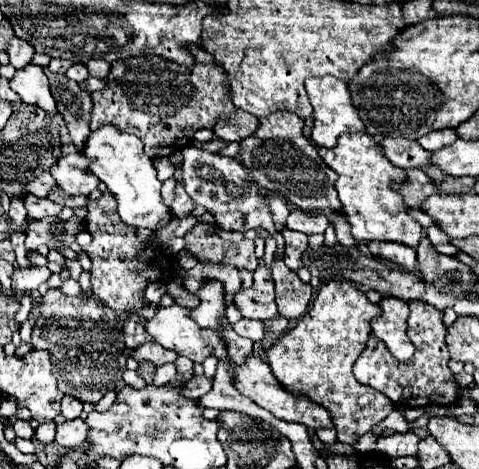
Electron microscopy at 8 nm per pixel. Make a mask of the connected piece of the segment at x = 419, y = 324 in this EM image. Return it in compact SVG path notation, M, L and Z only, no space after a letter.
M410 301L410 315L412 323L408 323L408 337L416 345L416 353L412 361L400 363L390 357L386 347L378 339L370 339L366 351L360 355L360 359L354 365L354 375L360 383L370 385L384 395L388 395L396 405L404 407L424 407L430 403L436 405L452 405L458 399L458 385L454 381L452 371L448 369L450 353L446 345L446 333L448 327L442 321L442 311L438 311L434 305L422 303L422 301Z

